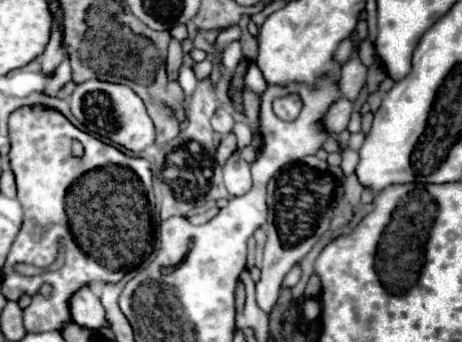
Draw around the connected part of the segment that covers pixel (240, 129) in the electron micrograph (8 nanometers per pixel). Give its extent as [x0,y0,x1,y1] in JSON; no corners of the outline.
[233,123,253,149]

